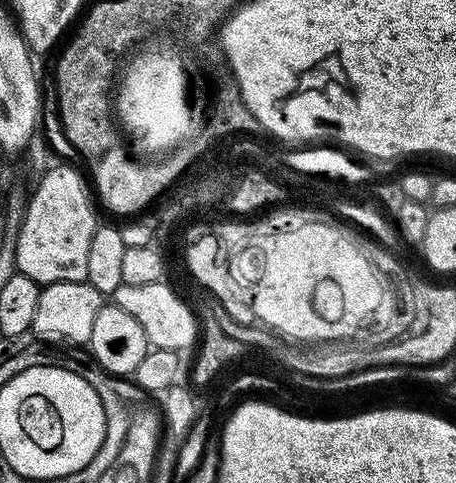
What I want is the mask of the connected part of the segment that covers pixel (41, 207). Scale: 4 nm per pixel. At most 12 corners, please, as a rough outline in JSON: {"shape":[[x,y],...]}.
{"shape":[[53,164],[27,198],[16,267],[41,287],[88,279],[89,182]]}

